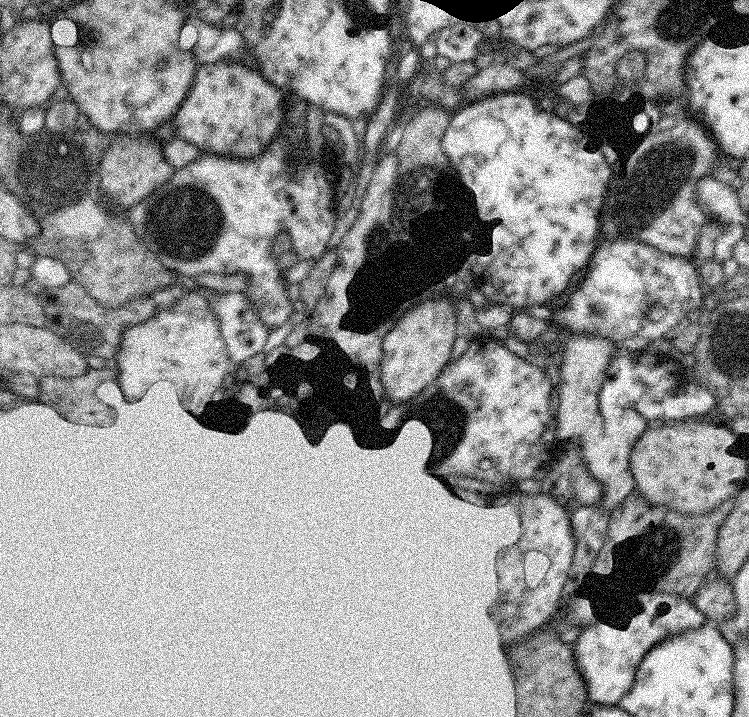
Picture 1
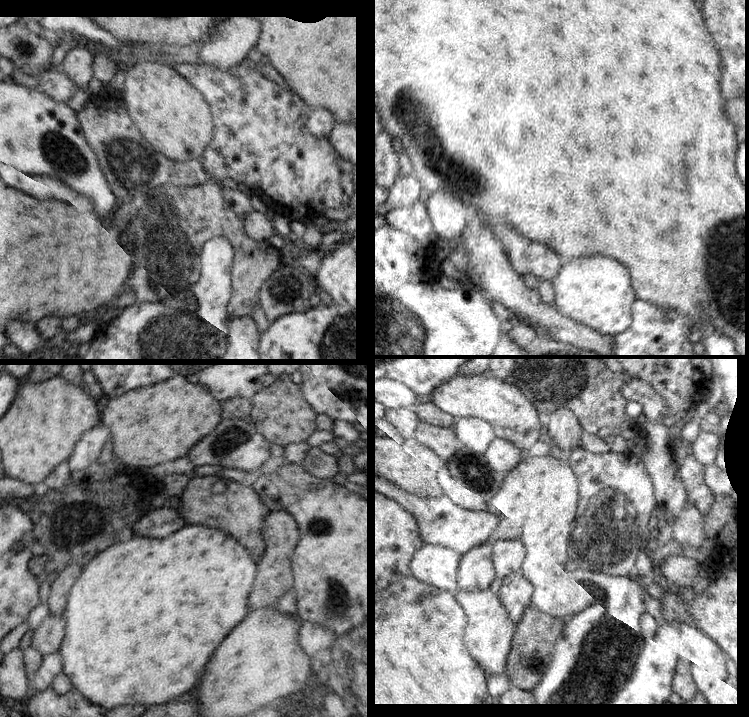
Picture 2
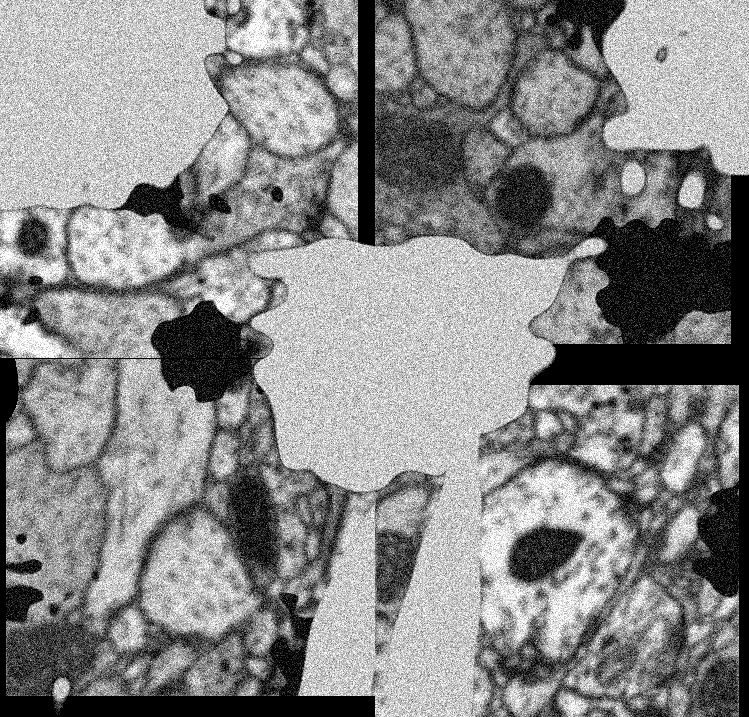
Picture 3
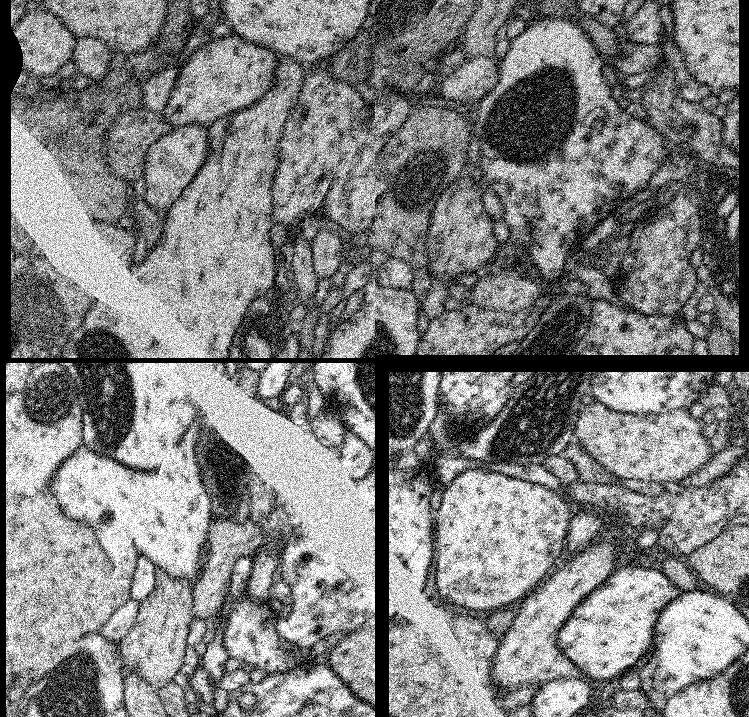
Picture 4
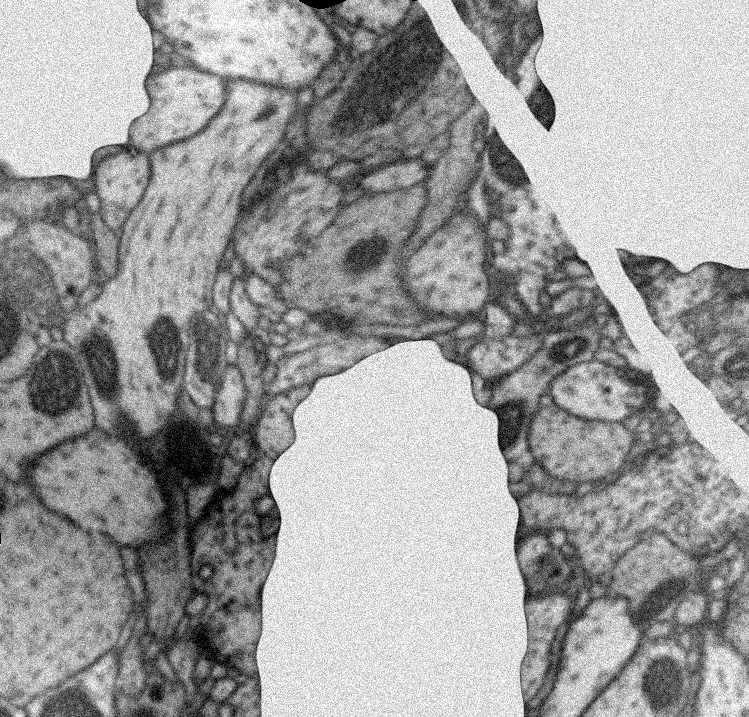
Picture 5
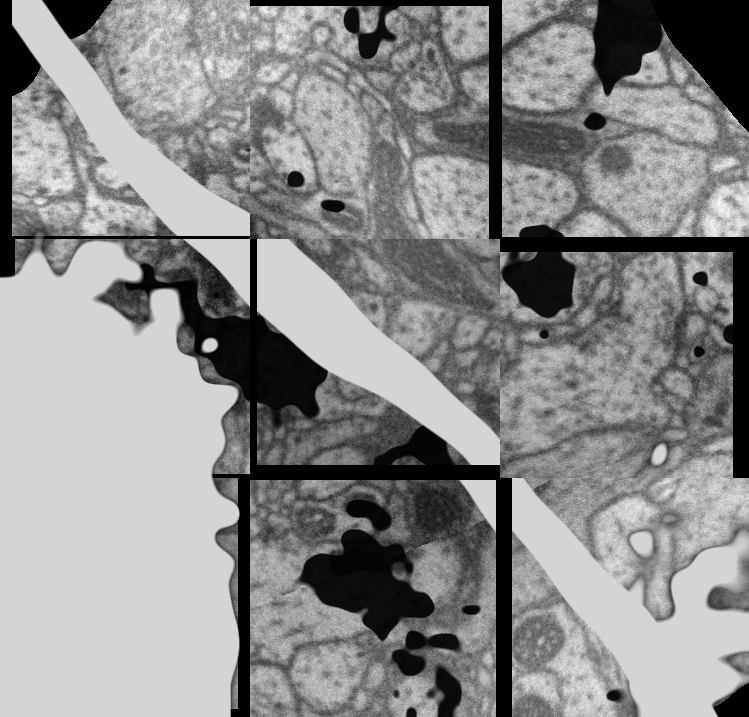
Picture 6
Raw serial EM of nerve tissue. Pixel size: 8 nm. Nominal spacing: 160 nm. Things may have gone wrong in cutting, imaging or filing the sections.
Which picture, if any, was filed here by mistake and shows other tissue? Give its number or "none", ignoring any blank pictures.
2

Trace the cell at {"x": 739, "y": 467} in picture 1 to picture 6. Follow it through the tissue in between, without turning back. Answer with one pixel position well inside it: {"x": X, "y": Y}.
{"x": 335, "y": 125}

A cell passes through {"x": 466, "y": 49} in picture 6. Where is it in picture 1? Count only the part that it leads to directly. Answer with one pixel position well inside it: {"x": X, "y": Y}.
{"x": 682, "y": 686}

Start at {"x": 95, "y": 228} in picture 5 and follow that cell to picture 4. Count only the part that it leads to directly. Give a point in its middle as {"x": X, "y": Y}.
{"x": 151, "y": 227}

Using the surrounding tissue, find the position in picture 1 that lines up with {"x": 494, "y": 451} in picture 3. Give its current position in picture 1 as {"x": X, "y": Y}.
{"x": 455, "y": 73}

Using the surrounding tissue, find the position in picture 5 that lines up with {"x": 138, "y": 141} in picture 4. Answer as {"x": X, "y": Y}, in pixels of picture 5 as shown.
{"x": 102, "y": 161}

